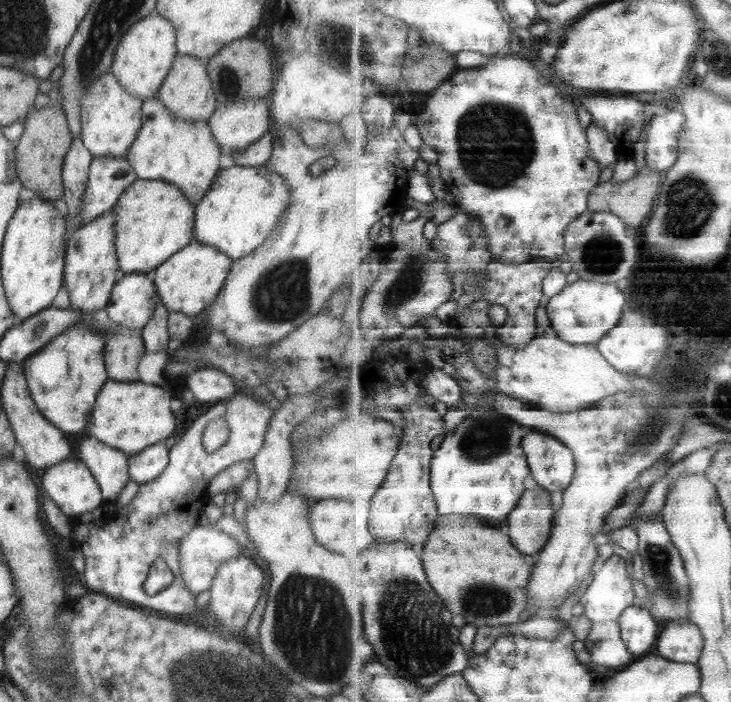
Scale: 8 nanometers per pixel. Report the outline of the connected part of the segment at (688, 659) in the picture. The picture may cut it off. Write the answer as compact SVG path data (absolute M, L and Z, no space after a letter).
M692 621L664 625L656 646L656 654L680 663L699 664L704 651L703 630Z

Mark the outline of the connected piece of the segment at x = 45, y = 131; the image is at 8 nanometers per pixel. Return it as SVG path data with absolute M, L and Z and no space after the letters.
M50 102L36 109L36 112L32 111L23 125L23 133L15 147L16 170L20 182L44 199L61 202L65 191L62 180L63 164L74 139L65 110L61 105Z

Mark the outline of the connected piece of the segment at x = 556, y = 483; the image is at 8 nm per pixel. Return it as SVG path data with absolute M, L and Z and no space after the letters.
M531 430L523 446L536 484L550 492L565 492L572 486L578 463L575 452L564 442L543 431Z

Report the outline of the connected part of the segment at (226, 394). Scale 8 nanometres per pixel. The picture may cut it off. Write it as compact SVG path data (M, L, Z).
M214 366L191 371L188 373L186 384L195 400L210 402L210 405L228 401L239 391L234 378Z

